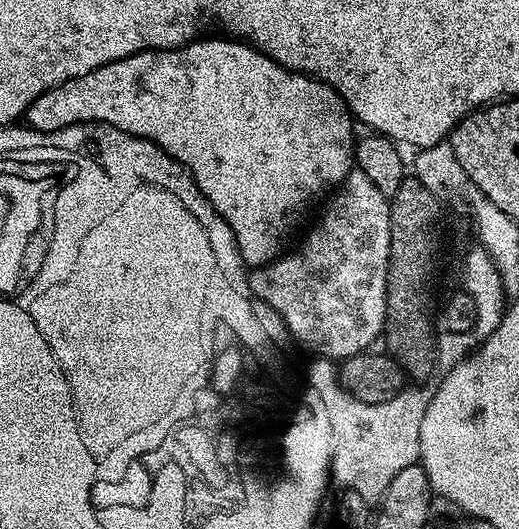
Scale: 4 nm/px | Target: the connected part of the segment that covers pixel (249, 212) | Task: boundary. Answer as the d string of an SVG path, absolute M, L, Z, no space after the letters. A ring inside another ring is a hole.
M197 39L180 46L179 49L146 49L143 53L136 53L126 59L118 59L114 63L106 63L94 71L86 71L86 75L78 75L78 79L70 79L34 99L30 103L26 114L27 128L37 129L43 133L65 129L71 125L86 125L95 123L98 125L113 125L122 131L126 131L135 137L146 139L154 143L166 155L173 157L179 165L187 169L194 183L202 191L205 199L214 207L214 211L227 225L234 235L236 246L240 252L240 258L244 260L245 266L255 267L266 265L269 261L275 261L281 256L285 248L284 240L288 232L300 221L300 216L308 209L308 204L315 199L319 193L335 190L349 169L354 165L354 136L352 137L352 125L354 118L348 112L348 106L344 100L337 95L326 83L314 80L304 73L294 73L290 69L284 69L276 61L271 61L267 55L259 49L239 39L224 39L228 41L203 41Z

